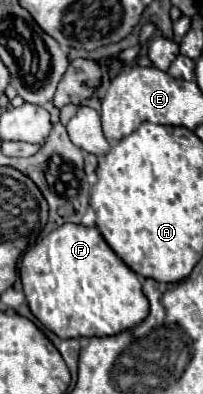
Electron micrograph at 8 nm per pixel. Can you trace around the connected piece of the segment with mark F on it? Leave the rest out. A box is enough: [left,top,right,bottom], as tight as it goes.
[19,223,149,339]

